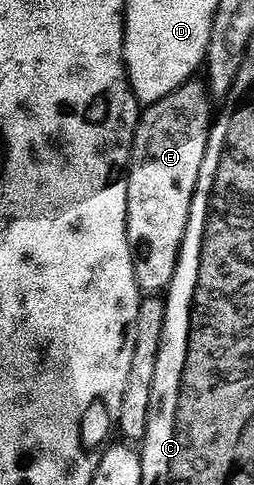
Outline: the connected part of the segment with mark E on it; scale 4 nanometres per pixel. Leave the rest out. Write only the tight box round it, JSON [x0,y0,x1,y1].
[128,80,212,294]

